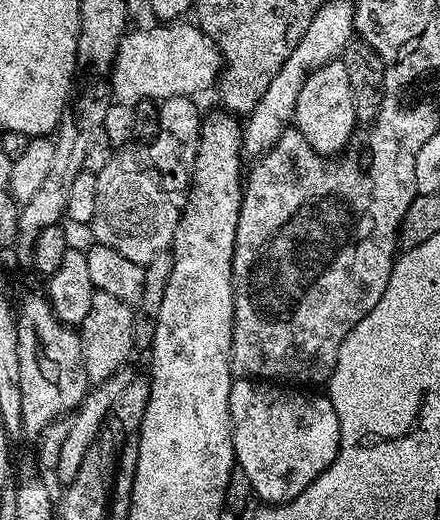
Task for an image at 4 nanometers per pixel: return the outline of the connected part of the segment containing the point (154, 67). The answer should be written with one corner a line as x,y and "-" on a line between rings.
177,22
170,26
157,26
161,28
141,28
138,32
133,30
126,31
125,35
121,37
121,41
117,46
117,52
113,55
113,63
111,65
111,96
118,104
132,104
135,100
152,100
160,102
167,98
175,98
176,96
191,96
194,98
200,97
200,92
205,92
214,87
219,79
219,71
223,66
223,61
217,47
213,45
213,40
206,36
201,31
200,27
194,26
192,23
185,24
186,22

